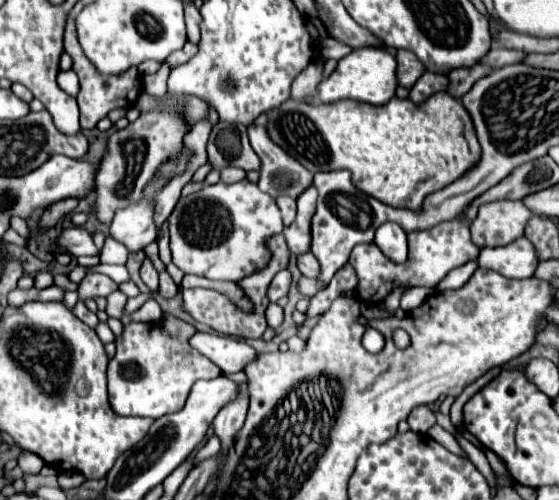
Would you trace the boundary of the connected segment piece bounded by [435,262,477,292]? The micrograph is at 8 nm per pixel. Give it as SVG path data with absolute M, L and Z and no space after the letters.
M467 262L465 266L455 268L455 270L451 270L451 274L445 276L445 280L439 286L435 286L435 290L443 292L443 290L449 290L449 288L461 288L471 278L471 274L475 270L477 270L477 262Z

